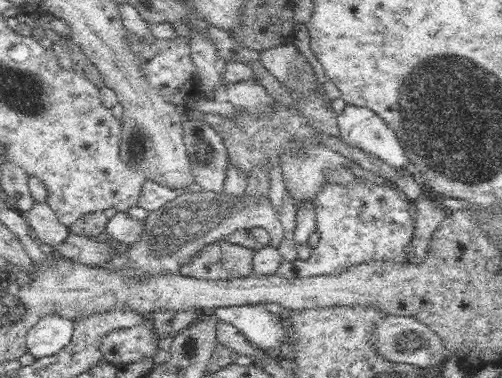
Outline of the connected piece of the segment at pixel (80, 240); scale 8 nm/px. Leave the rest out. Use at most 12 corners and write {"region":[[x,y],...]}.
{"region":[[70,233],[58,252],[97,267],[113,256],[110,240]]}

